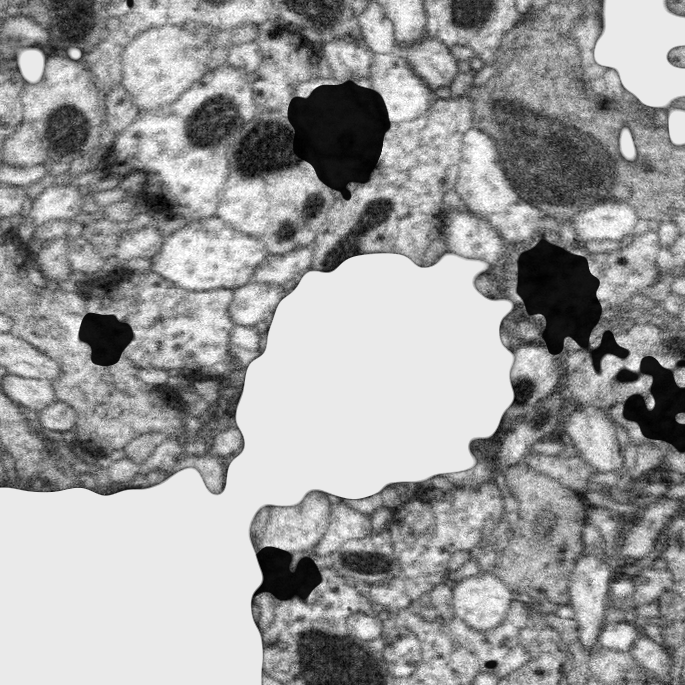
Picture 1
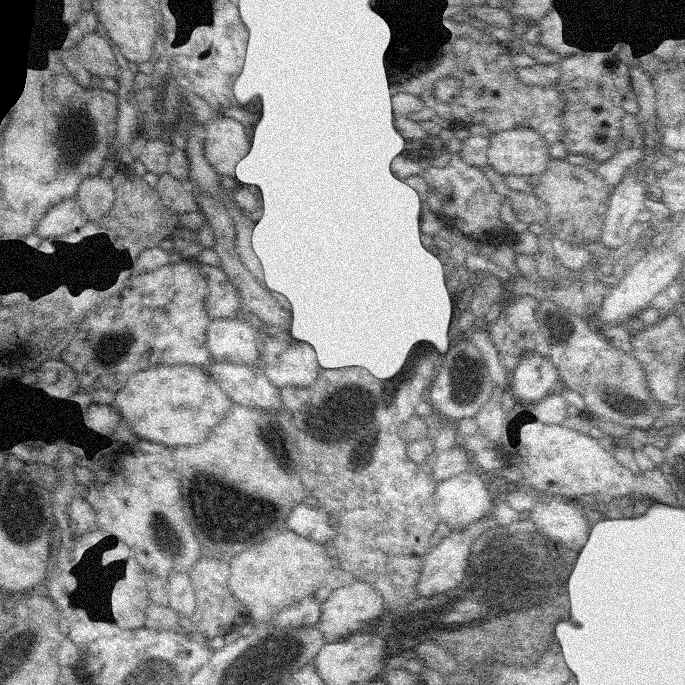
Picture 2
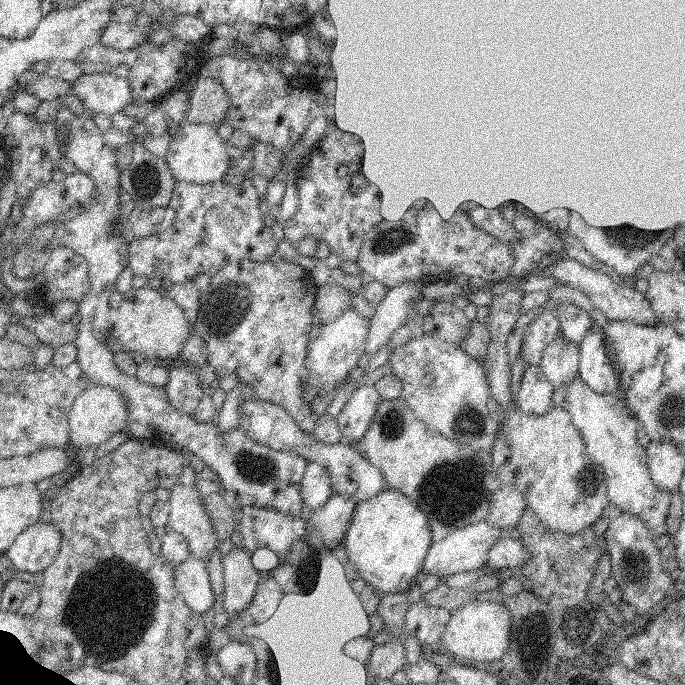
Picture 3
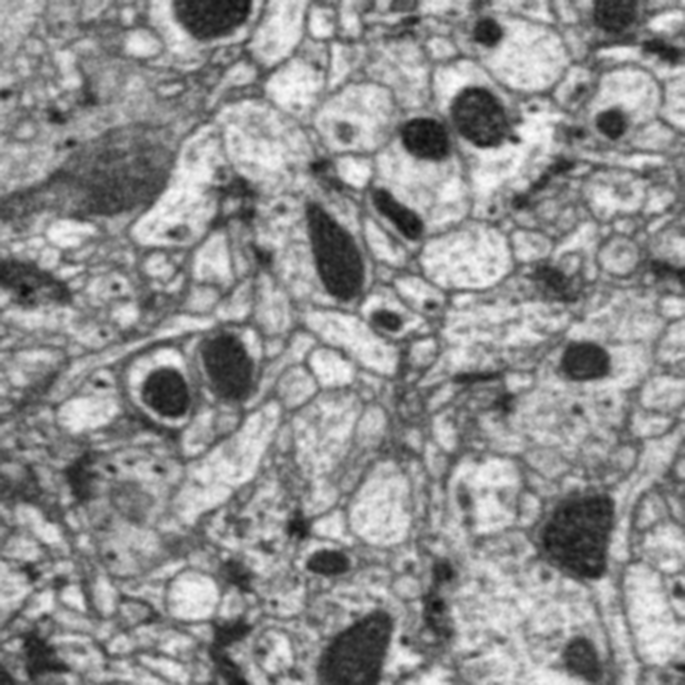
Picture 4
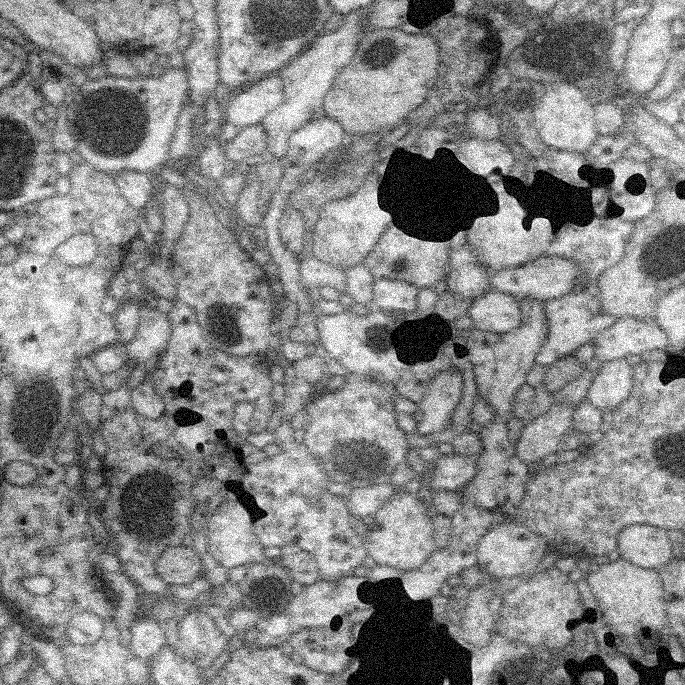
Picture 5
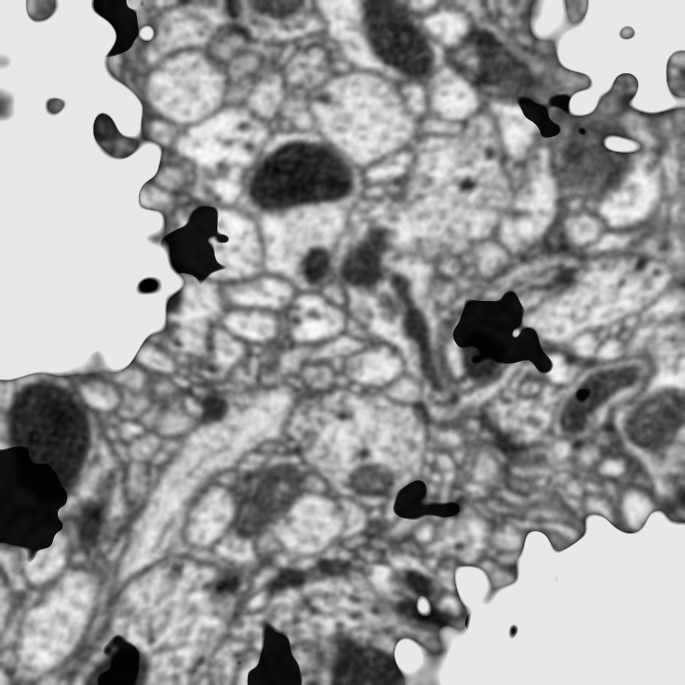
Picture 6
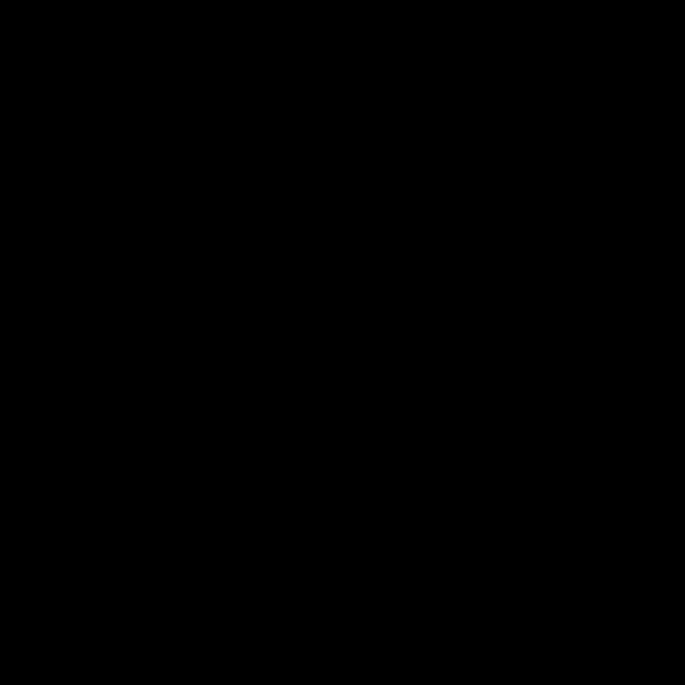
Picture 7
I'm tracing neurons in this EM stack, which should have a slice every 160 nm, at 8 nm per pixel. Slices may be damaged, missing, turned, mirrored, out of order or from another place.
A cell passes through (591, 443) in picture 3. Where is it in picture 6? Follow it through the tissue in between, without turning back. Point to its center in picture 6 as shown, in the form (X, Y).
(372, 26)

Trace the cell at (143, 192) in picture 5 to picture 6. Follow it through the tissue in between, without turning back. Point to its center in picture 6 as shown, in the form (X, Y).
(584, 229)

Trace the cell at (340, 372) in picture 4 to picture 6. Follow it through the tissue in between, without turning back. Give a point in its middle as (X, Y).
(379, 367)

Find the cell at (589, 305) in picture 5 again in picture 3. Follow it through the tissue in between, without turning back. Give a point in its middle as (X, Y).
(267, 531)

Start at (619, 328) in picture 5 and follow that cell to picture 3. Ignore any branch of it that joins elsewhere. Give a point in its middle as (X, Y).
(241, 573)

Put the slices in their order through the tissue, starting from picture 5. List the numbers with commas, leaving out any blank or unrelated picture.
5, 3, 6, 2, 1, 4

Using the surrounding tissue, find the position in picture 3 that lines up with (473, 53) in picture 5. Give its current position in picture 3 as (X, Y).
(560, 574)

